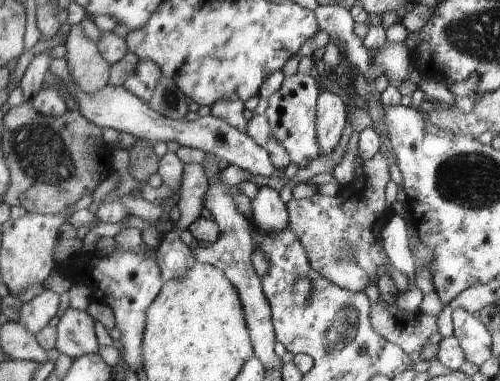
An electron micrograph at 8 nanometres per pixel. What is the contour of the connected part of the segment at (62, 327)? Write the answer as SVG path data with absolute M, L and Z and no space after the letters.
M68 308L60 317L55 348L70 359L98 353L100 349L94 332L95 319L86 311Z

